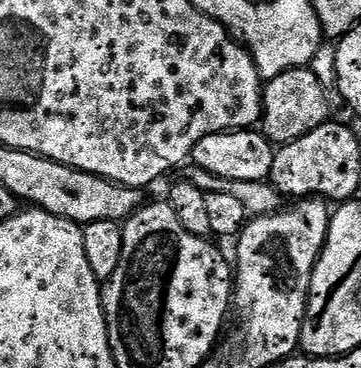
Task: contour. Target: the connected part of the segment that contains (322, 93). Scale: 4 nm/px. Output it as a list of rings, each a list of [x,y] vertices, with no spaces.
[[[309,67],[290,69],[269,80],[263,87],[263,135],[271,143],[281,146],[295,141],[325,123],[330,118],[328,93]]]

